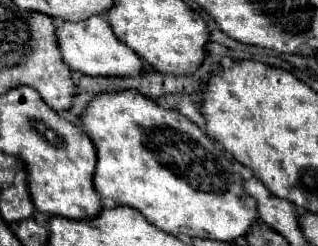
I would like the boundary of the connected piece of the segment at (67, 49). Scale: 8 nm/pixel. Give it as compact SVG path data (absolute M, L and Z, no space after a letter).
M92 16L86 22L64 22L58 26L58 46L64 62L88 76L140 76L144 74L144 60L116 38L104 16Z

